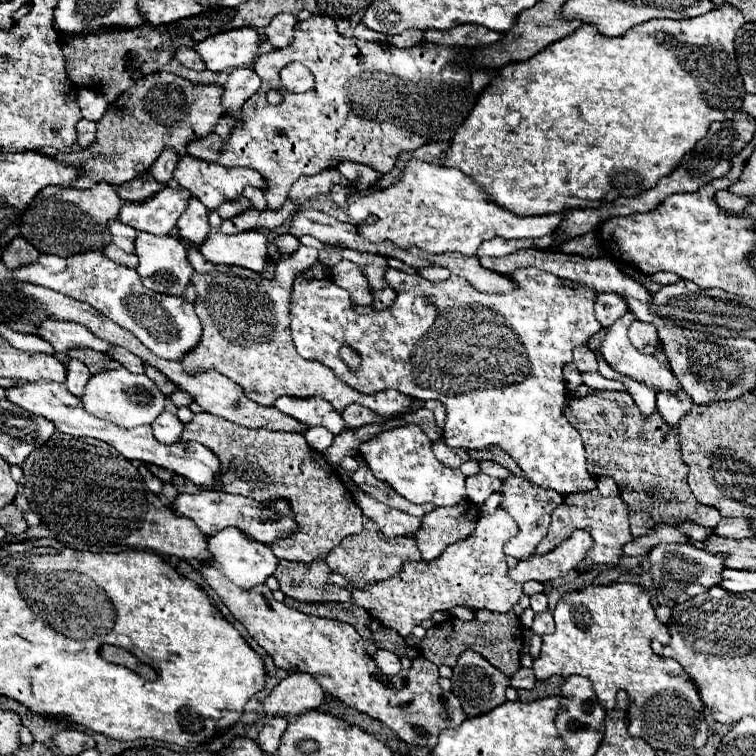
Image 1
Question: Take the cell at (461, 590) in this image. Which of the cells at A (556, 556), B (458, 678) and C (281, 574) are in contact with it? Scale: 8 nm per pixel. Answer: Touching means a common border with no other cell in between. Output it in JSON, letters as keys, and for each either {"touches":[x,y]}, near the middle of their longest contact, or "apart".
{"A":{"touches":[513,579]},"B":"apart","C":{"touches":[351,592]}}

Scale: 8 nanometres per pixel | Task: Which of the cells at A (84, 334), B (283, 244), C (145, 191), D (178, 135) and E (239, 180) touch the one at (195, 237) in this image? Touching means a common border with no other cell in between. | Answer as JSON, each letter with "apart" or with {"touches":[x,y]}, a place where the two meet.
{"A":"apart","B":"apart","C":"apart","D":"apart","E":{"touches":[200,201]}}

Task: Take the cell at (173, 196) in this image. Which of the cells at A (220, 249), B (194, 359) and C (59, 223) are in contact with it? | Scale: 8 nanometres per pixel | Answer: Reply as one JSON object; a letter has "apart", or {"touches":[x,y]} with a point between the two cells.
{"A":"apart","B":"apart","C":{"touches":[120,209]}}

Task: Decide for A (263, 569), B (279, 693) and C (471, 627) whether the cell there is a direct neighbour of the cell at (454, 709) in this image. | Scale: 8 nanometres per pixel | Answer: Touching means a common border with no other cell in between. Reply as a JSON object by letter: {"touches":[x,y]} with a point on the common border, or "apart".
{"A":{"touches":[233,581]},"B":{"touches":[312,677]},"C":{"touches":[428,659]}}

